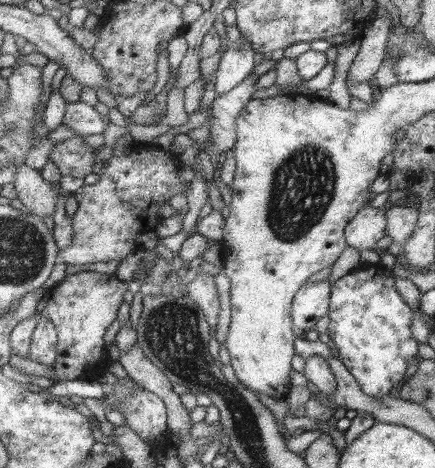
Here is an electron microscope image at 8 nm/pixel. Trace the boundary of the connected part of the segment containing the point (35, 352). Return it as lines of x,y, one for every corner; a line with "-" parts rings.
38,314
38,322
32,334
32,344
28,350
28,360
38,362
38,364
46,364
46,368
54,368
58,356
54,352
54,344
56,344
56,332
54,330
54,322
50,322
50,318
42,318
42,314

